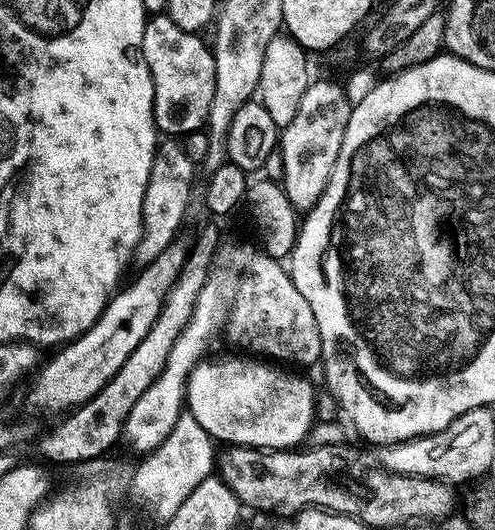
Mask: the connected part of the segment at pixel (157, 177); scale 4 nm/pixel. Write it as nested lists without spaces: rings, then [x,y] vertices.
[[[162,140],[154,151],[152,172],[148,176],[148,188],[142,209],[142,239],[136,254],[143,263],[160,256],[162,250],[171,245],[170,233],[182,222],[186,209],[190,206],[190,189],[194,186],[196,164],[189,159],[183,143],[178,140]]]

